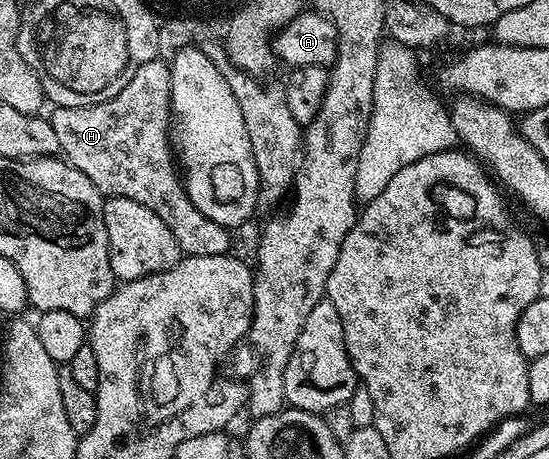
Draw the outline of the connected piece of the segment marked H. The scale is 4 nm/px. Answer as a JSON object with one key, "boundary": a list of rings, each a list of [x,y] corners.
{"boundary":[[[157,58],[146,62],[142,66],[138,66],[138,74],[134,74],[134,78],[130,78],[130,82],[126,82],[126,86],[122,86],[122,90],[118,90],[118,94],[114,94],[114,98],[110,98],[101,104],[91,104],[90,106],[78,106],[77,108],[58,108],[53,107],[50,112],[50,119],[54,126],[54,134],[58,134],[58,146],[62,153],[63,159],[67,160],[73,168],[82,170],[82,174],[86,174],[86,178],[90,178],[90,182],[94,182],[94,186],[105,197],[121,196],[122,198],[130,198],[134,202],[142,202],[142,206],[146,206],[150,210],[154,210],[154,214],[158,214],[158,218],[162,218],[162,222],[166,222],[166,226],[174,234],[176,245],[180,248],[181,253],[190,256],[222,256],[229,251],[228,236],[229,229],[221,226],[218,222],[214,222],[210,218],[206,218],[206,214],[202,214],[202,210],[198,210],[198,206],[194,206],[194,202],[190,202],[188,191],[182,183],[181,173],[178,171],[177,161],[174,159],[174,149],[170,143],[170,117],[172,115],[172,70],[167,63],[162,62],[163,59]]]}

